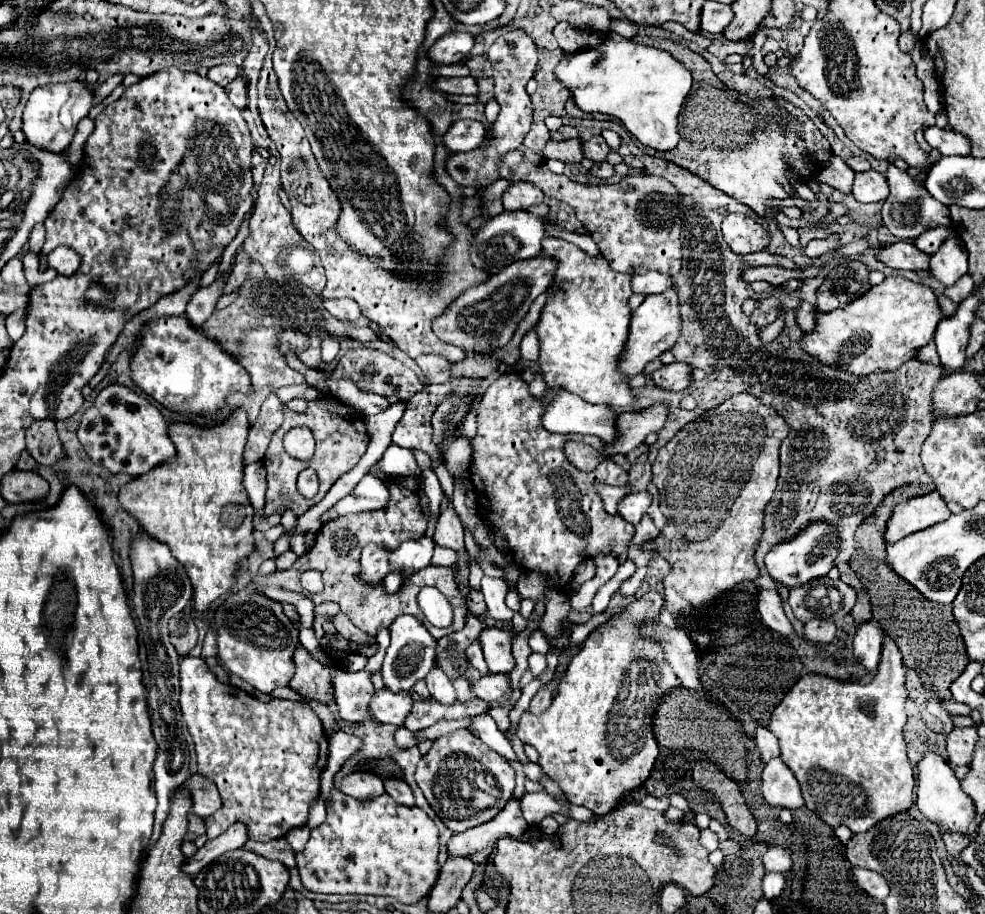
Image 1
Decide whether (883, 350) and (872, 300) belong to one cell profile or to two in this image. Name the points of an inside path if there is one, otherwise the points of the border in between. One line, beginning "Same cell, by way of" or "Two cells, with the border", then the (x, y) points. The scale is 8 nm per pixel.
Same cell, by way of (887, 320)

